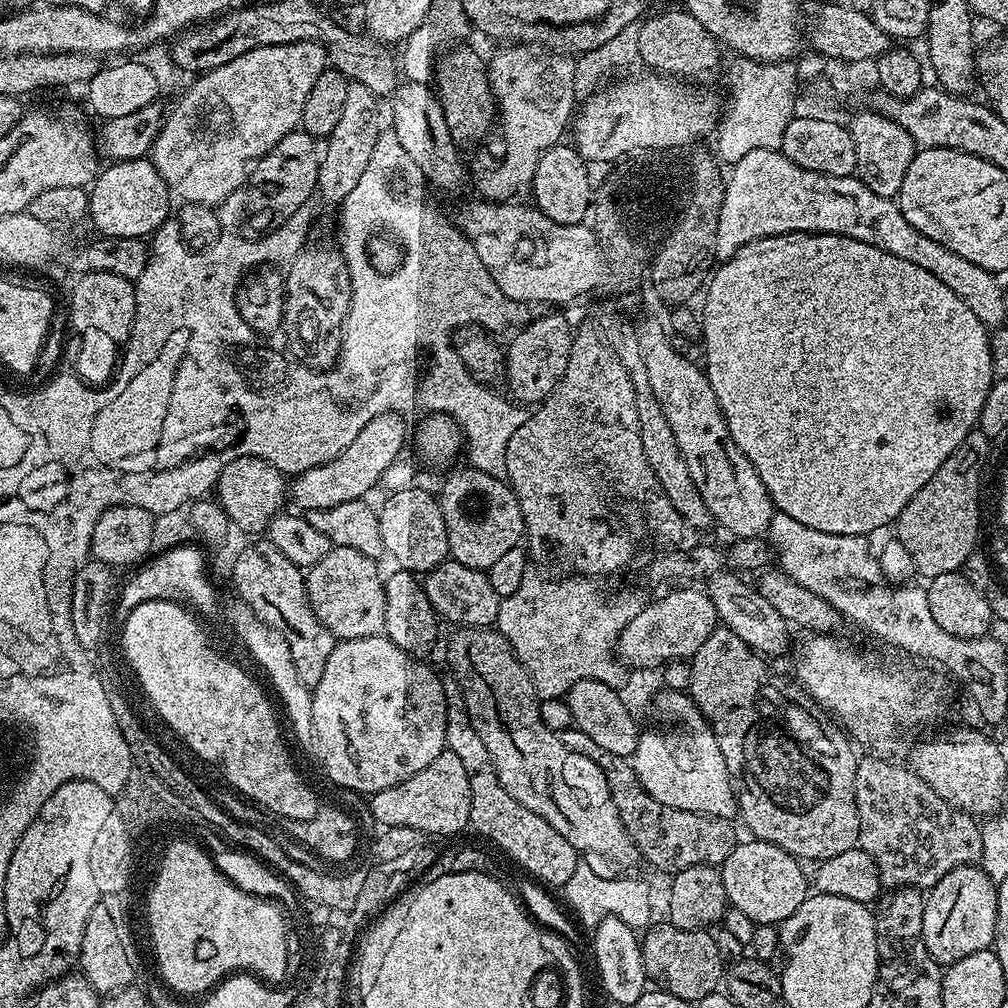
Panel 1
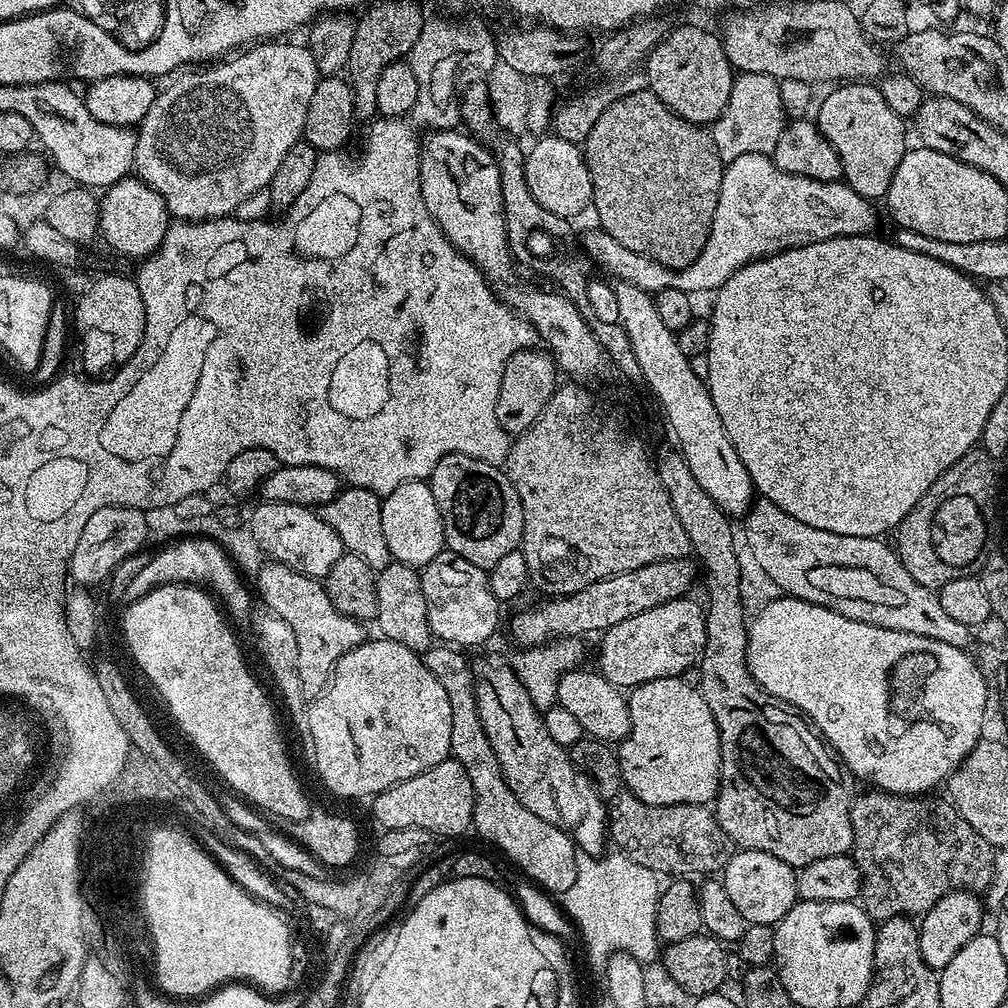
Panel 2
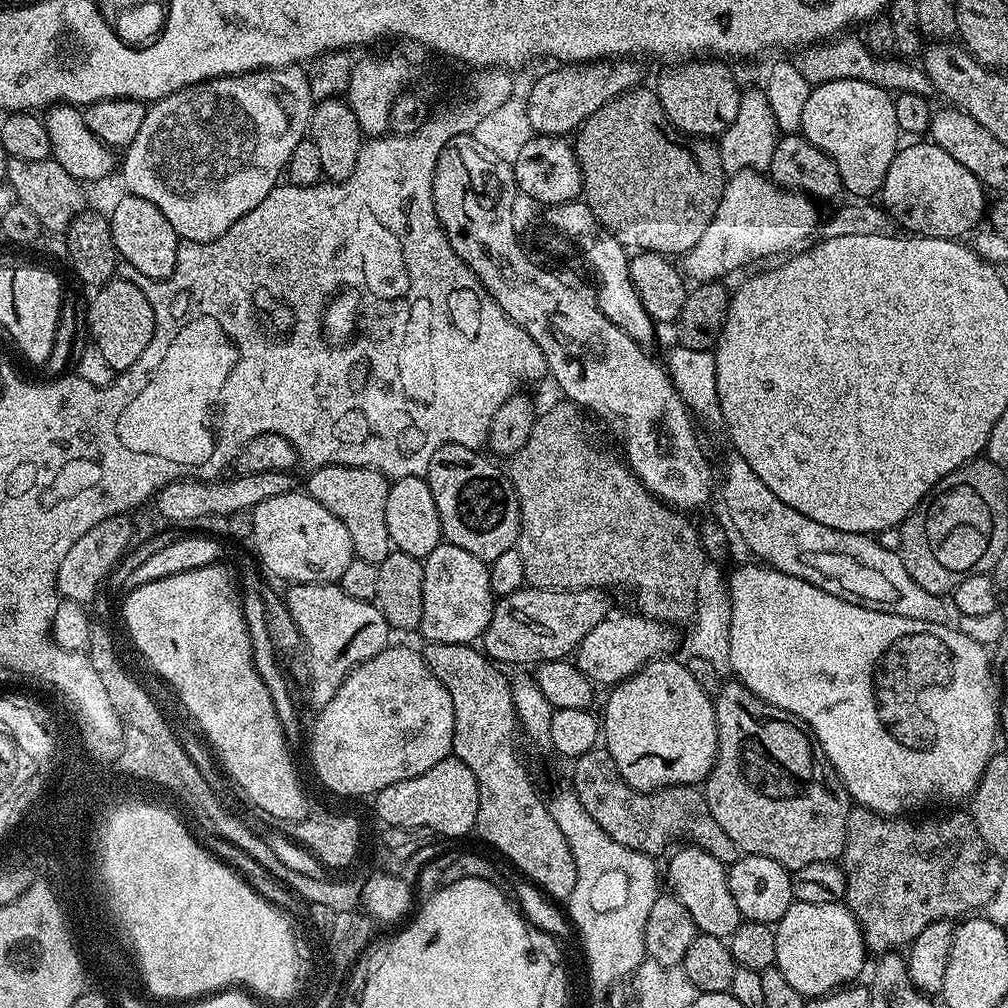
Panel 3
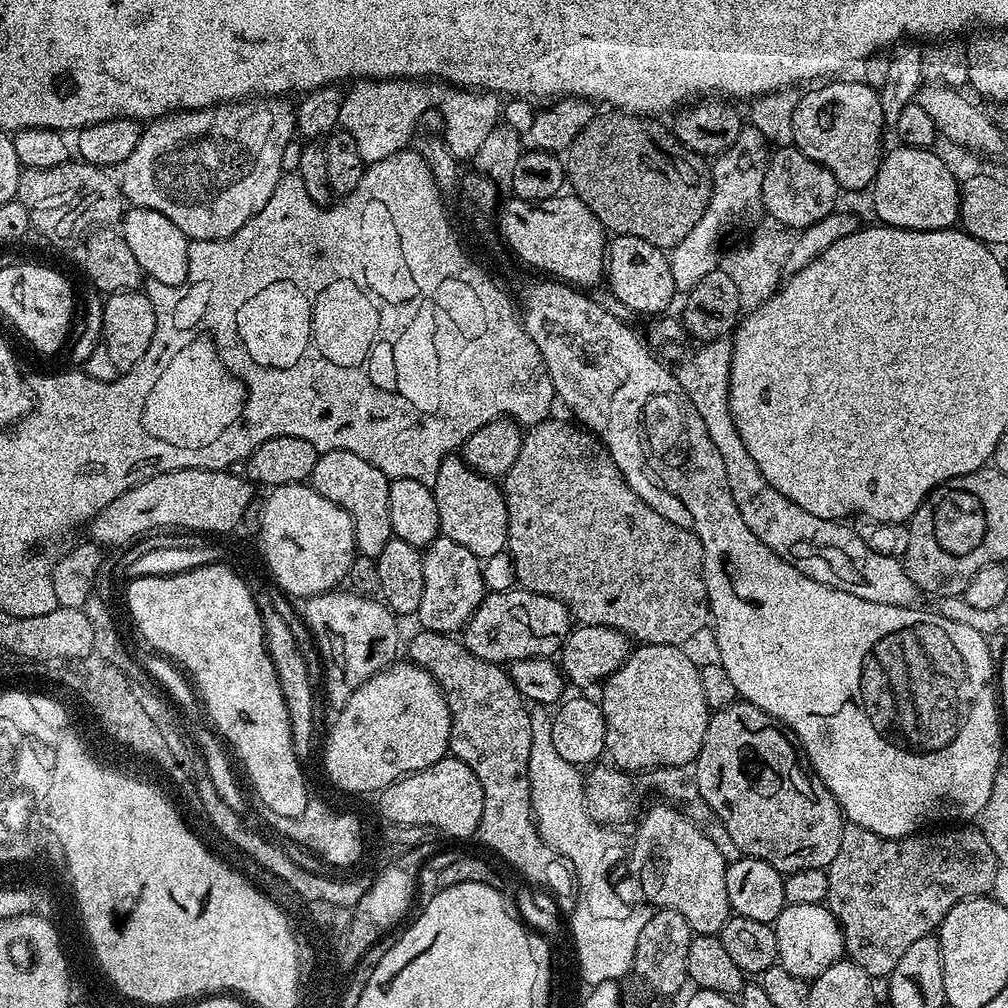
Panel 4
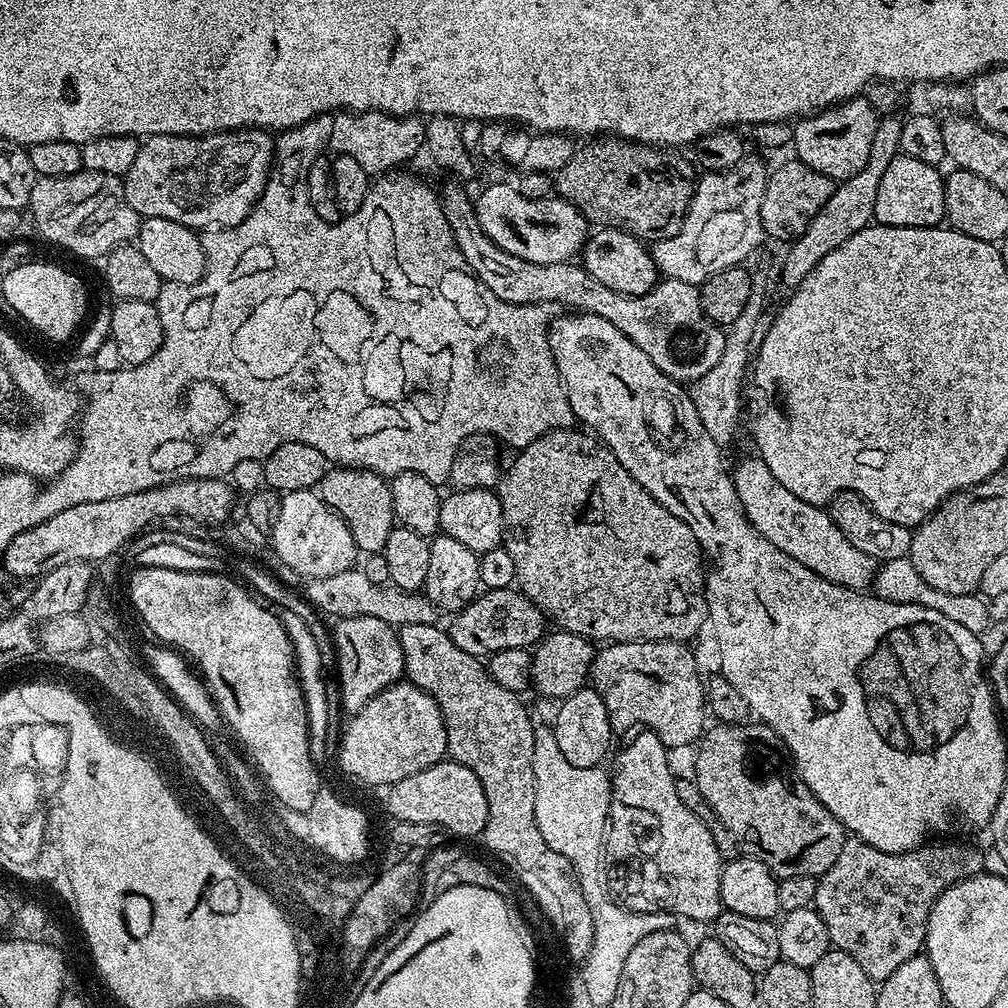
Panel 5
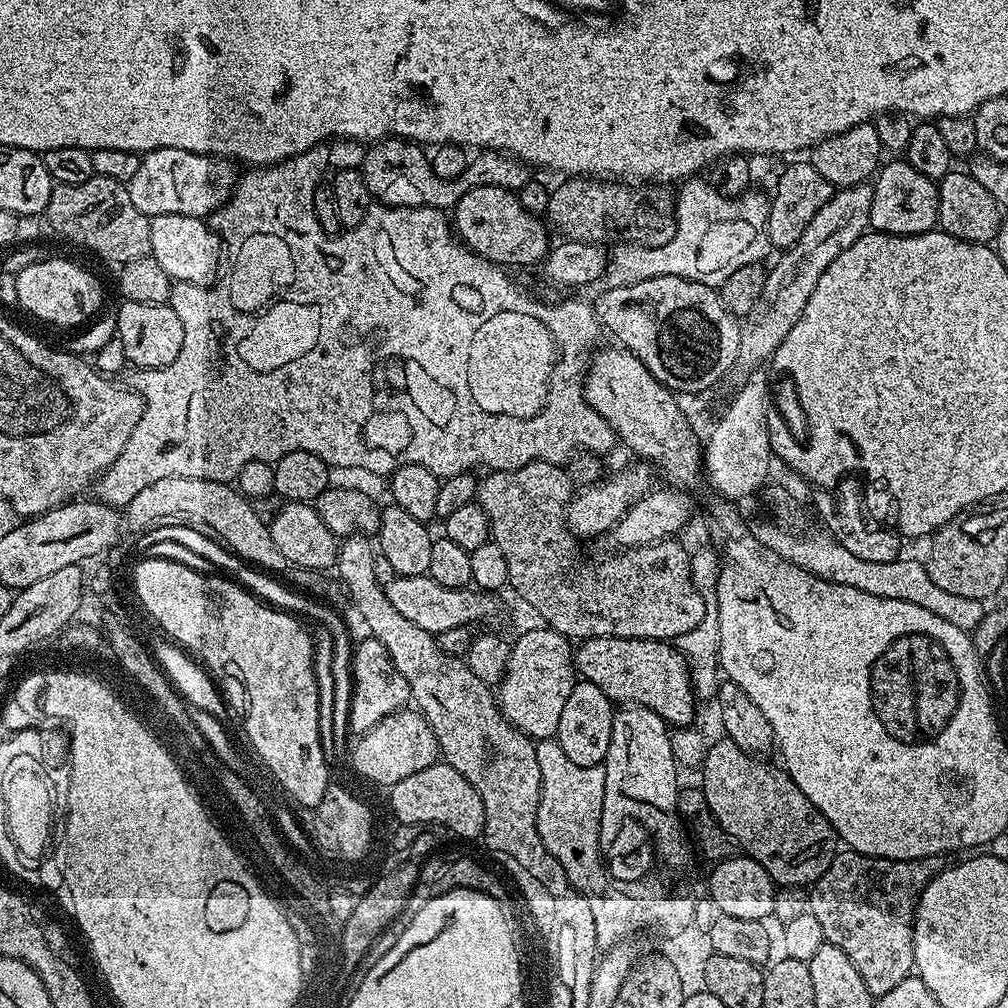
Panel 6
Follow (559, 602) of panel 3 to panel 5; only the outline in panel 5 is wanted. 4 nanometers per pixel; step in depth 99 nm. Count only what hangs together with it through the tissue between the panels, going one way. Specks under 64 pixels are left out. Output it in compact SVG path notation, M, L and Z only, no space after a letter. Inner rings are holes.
M514 588L487 589L479 593L462 611L455 613L448 625L451 641L460 650L480 659L487 658L499 650L531 649L538 644L546 632L543 612L524 593Z

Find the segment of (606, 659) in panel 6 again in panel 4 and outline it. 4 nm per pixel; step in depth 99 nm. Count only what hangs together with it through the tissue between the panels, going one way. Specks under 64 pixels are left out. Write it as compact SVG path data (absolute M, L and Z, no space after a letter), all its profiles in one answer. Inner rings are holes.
M640 644L629 651L624 664L614 670L602 684L598 703L606 722L604 747L611 763L629 773L640 774L657 768L683 768L695 761L706 738L710 709L702 694L700 664L674 644Z

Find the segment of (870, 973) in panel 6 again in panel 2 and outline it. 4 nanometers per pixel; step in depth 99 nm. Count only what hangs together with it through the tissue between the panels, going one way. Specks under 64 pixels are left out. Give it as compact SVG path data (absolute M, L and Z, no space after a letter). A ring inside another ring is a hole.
M867 790L855 797L852 801L852 809L850 810L850 822L852 823L852 851L850 853L853 860L860 868L860 900L862 907L867 912L868 917L874 922L889 920L895 916L907 916L909 918L923 917L934 906L934 902L941 900L947 892L958 892L961 890L971 890L977 894L983 893L991 882L991 876L995 874L995 858L993 856L994 849L991 844L986 842L986 838L982 838L982 834L978 834L978 830L974 830L974 826L970 826L970 822L966 822L966 818L962 818L957 814L951 803L945 802L943 799L932 800L927 804L927 799L917 798L914 796L899 796L893 792L881 792L879 790Z

